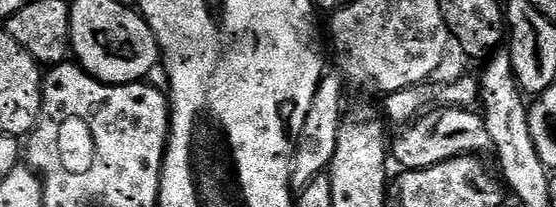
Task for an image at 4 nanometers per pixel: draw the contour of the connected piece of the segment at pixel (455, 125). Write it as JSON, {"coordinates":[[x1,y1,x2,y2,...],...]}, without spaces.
{"coordinates":[[444,107,433,112,418,117,408,127,402,128,394,141,392,138,391,157,402,165,402,170,430,169,456,157,485,155,492,150,491,135,487,135,485,118,480,112]]}

